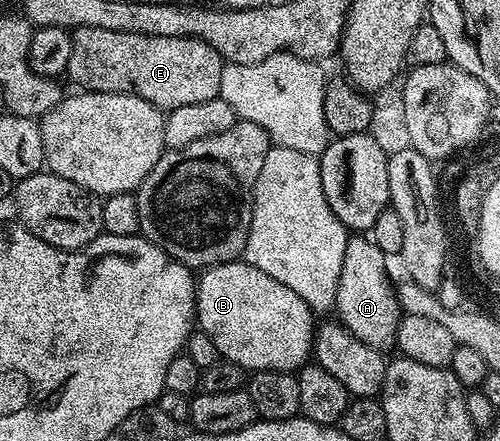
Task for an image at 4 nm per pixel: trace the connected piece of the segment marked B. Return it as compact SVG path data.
M245 261L217 263L196 279L196 323L212 337L219 356L247 372L297 372L306 366L314 349L315 312L288 285L268 277Z

